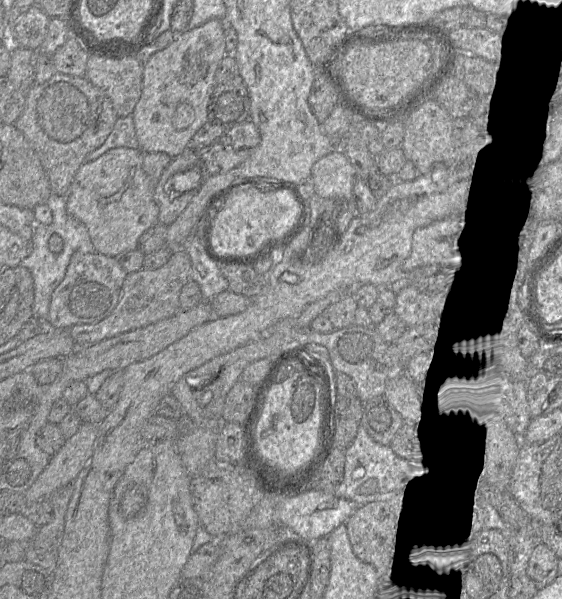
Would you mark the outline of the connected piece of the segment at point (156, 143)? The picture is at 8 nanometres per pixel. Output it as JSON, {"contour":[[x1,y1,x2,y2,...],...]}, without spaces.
{"contour":[[211,19,192,30,177,33,176,39,170,45,154,53,144,65,142,93,132,113,135,124,136,138,139,143,140,150,144,153,163,152,172,158,176,157,188,148,189,142,194,134,208,121,208,106,216,85,215,73,221,60,227,54,225,44,225,25,226,20]]}

